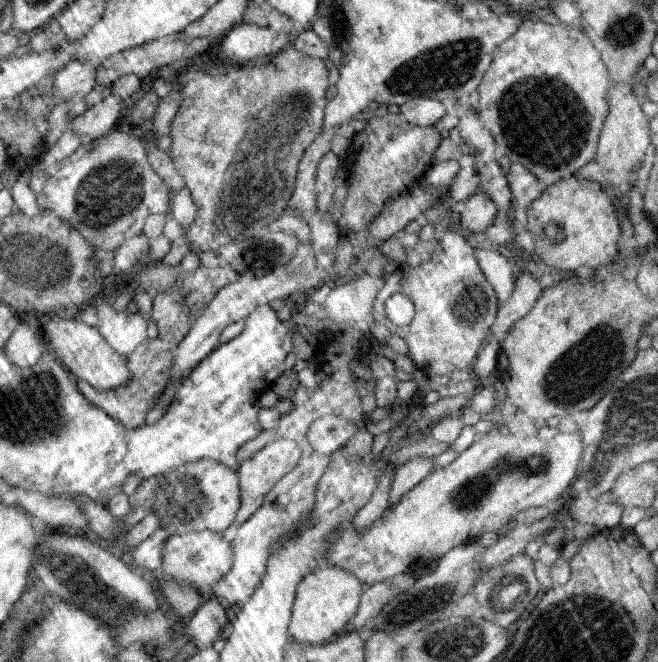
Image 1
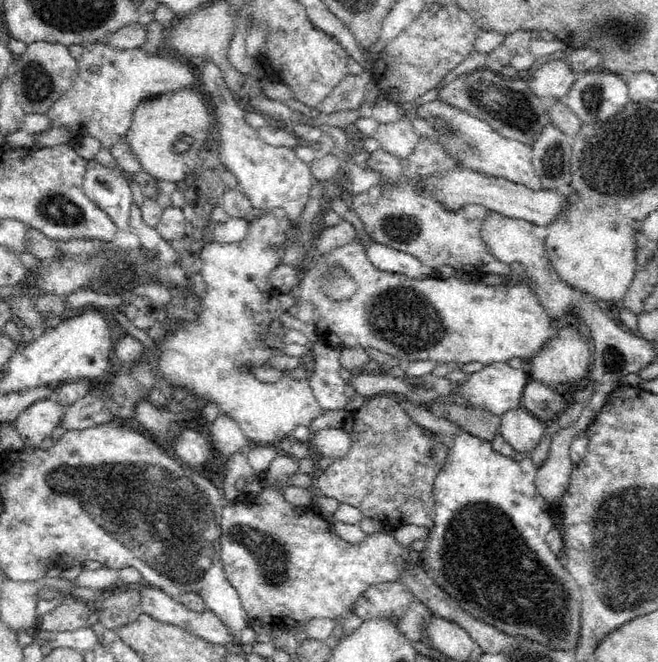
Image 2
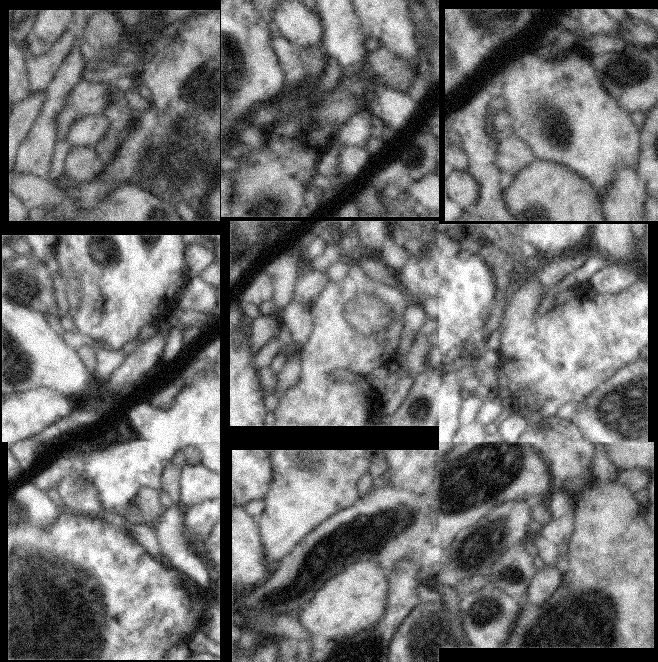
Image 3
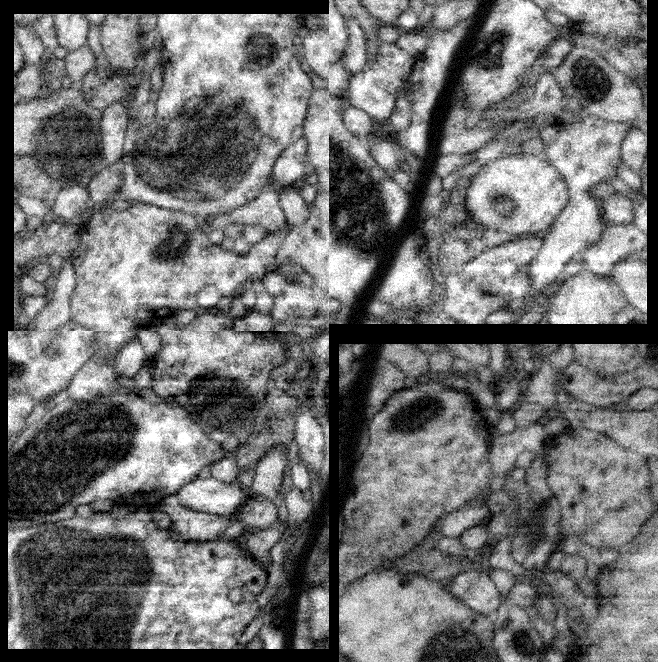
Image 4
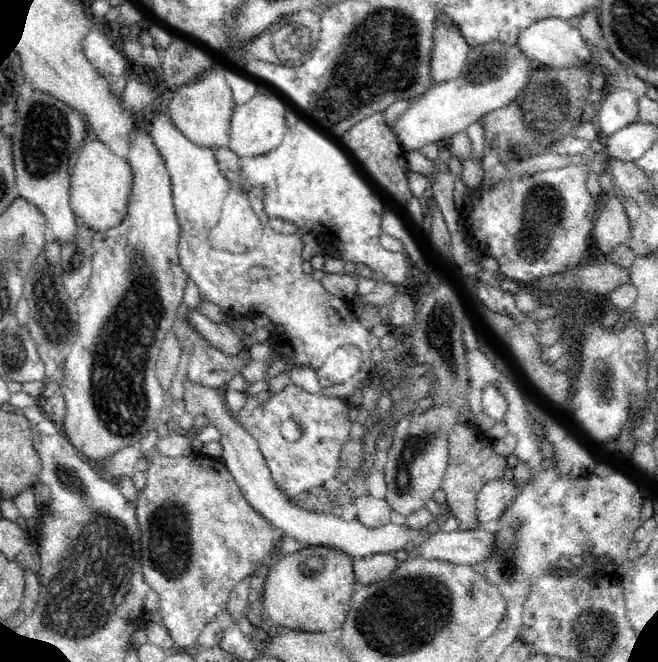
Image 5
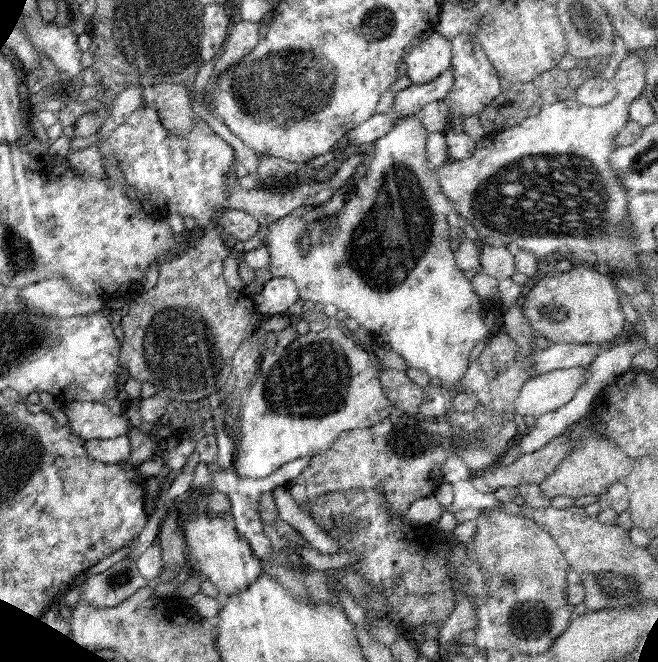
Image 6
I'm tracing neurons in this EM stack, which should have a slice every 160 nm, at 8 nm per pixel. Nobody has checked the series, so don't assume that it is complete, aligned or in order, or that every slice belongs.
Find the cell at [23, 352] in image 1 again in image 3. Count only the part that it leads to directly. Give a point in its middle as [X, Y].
[26, 415]

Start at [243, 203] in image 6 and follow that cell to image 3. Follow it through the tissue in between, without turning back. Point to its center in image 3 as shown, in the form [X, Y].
[130, 258]

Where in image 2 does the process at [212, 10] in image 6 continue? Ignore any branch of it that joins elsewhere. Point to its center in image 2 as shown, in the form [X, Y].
[154, 602]

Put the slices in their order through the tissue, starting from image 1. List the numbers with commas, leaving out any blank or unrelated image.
1, 5, 3, 2, 4, 6

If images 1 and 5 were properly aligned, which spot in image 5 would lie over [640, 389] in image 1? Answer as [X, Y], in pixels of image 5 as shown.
[126, 565]

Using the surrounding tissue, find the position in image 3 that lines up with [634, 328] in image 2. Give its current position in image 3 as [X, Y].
[281, 630]

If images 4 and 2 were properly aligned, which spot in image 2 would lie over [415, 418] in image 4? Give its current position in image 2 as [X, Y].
[391, 219]

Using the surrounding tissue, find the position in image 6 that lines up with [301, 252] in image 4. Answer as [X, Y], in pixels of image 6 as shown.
[319, 218]

